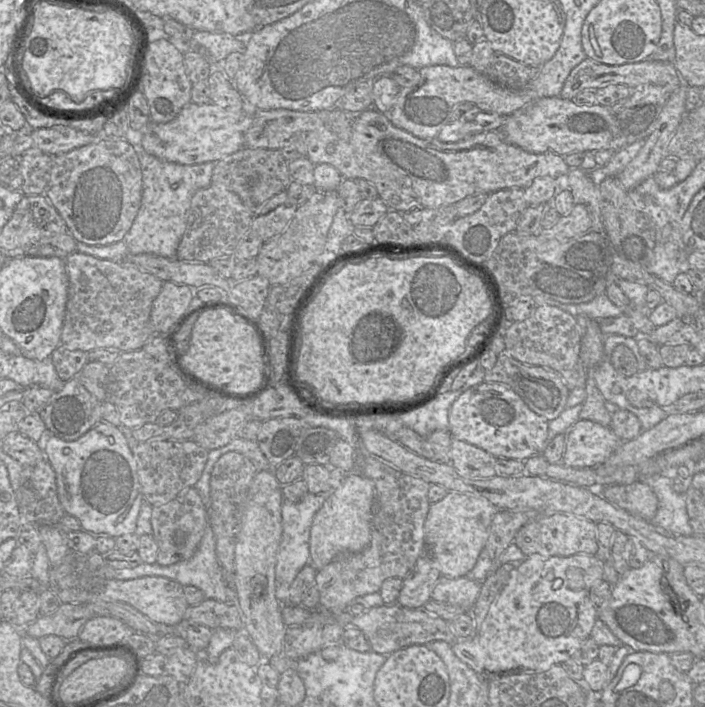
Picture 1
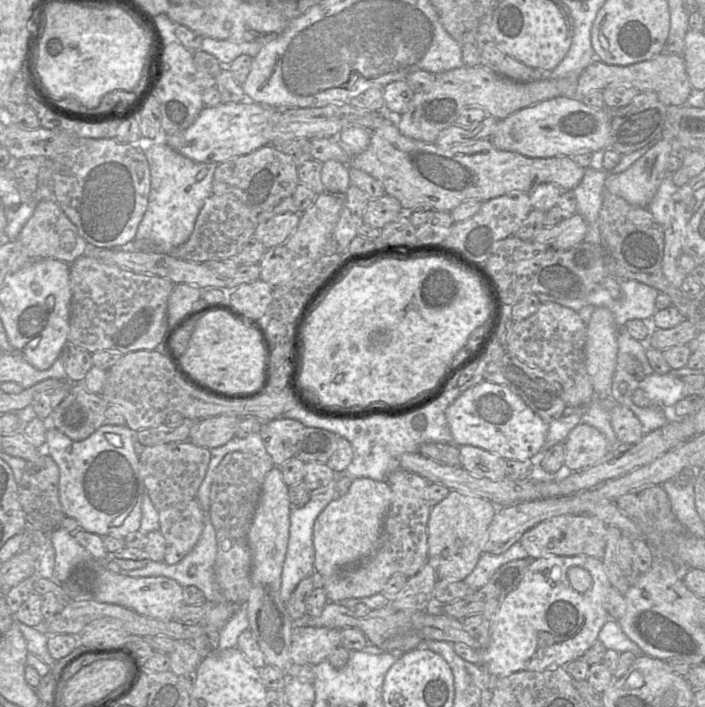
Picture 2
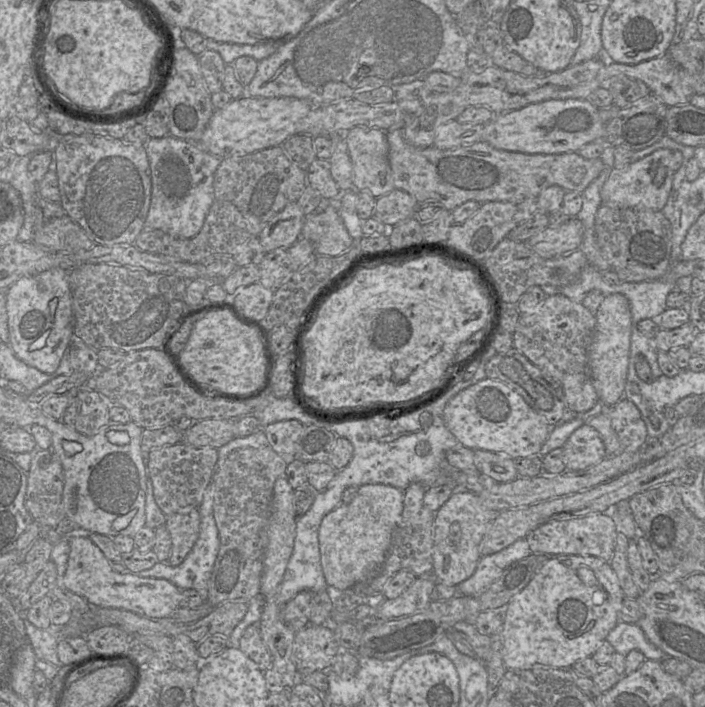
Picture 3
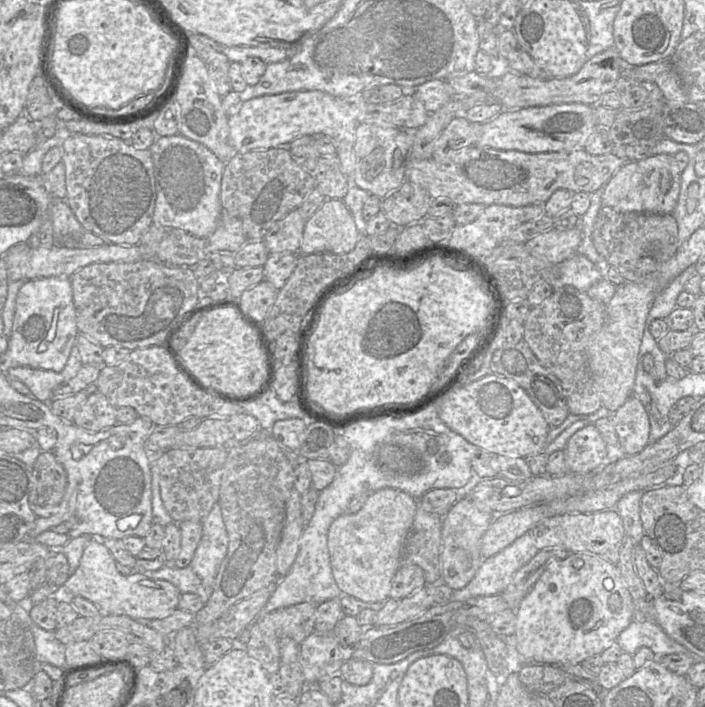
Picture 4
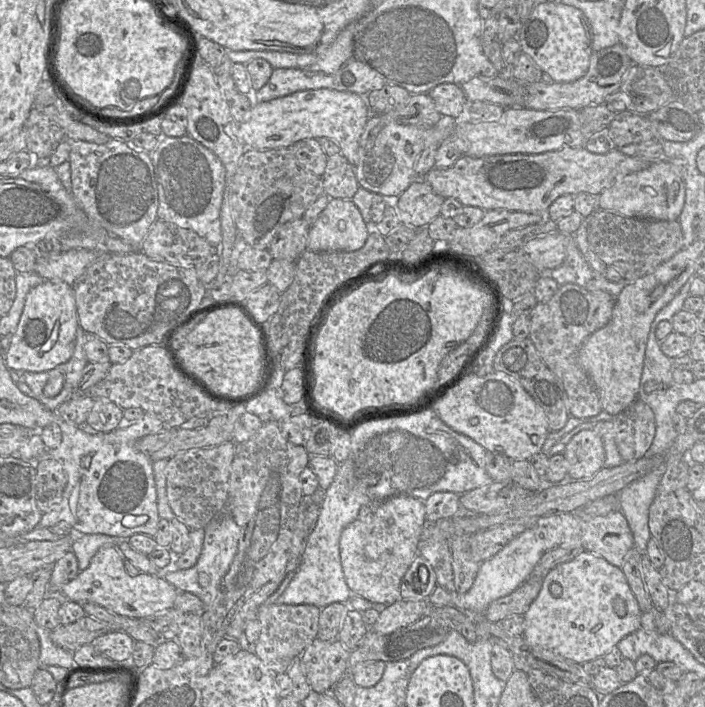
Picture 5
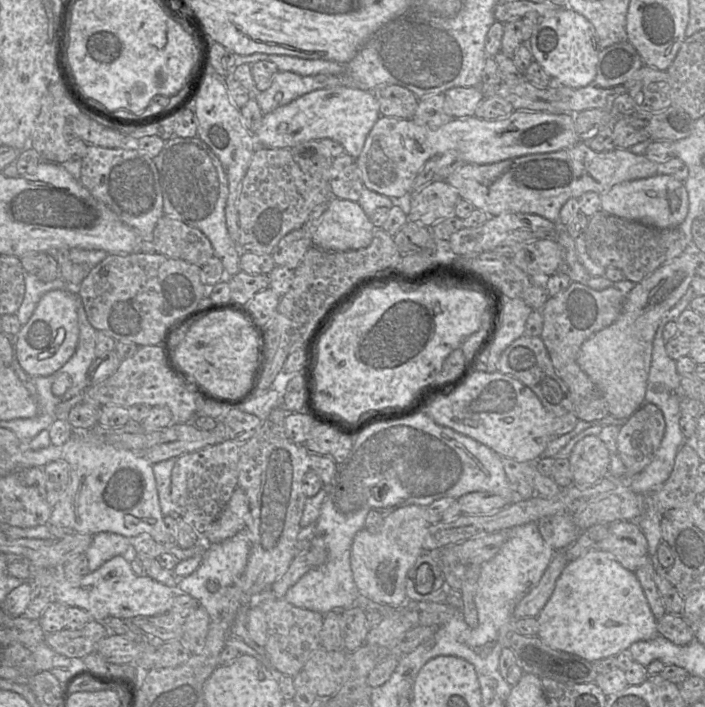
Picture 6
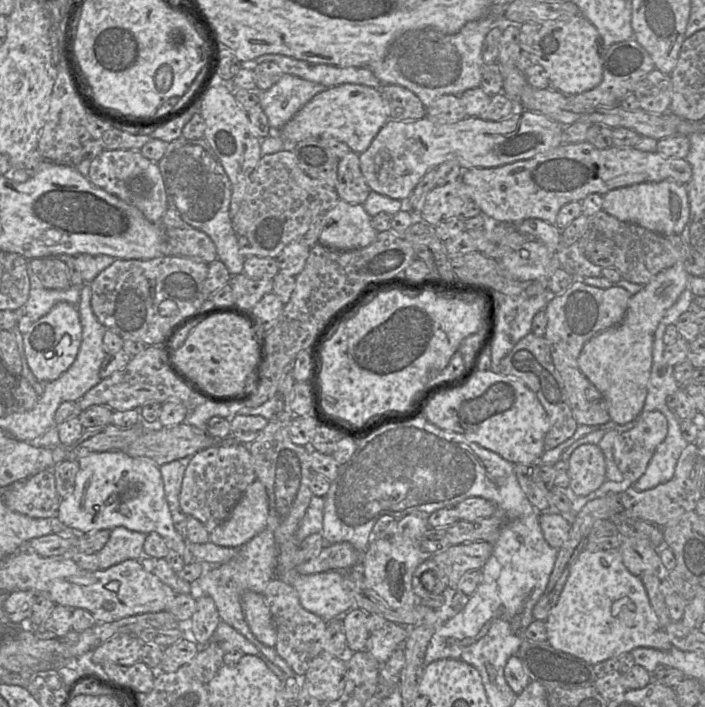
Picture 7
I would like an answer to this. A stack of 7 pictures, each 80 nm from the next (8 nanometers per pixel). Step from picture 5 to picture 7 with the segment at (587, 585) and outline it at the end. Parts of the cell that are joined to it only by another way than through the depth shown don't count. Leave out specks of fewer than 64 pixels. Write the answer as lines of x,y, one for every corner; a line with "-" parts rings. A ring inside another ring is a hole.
618,549
580,552
545,624
547,642
592,665
638,647
659,650
673,647
650,604
641,578
625,567

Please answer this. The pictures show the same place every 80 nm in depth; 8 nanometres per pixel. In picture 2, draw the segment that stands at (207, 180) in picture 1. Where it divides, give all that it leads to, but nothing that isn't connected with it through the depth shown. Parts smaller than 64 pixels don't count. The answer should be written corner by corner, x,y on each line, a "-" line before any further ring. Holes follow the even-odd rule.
142,137
138,141
138,146
145,152
145,156
146,156
148,164
149,164
151,190
150,190
150,194
149,194
148,206
147,206
147,209
145,211
144,217
143,217
143,219
142,219
141,223
139,224
138,229
137,229
135,239
140,240
140,241
149,241
149,242
151,242
152,244
155,245
155,249
153,249
153,251
142,251
142,252
168,253
170,250
172,250
172,249
176,248
177,246
185,243
189,239
189,237
191,236
191,234
194,230
195,222
196,222
196,219
199,215
200,210
202,209
206,200
213,194
213,189
212,189
213,176
214,176
215,169
216,169
218,164
216,164
216,163
195,162
195,161
183,156
182,154
180,154
175,149
168,146
166,143
152,143
151,139
144,138
144,137

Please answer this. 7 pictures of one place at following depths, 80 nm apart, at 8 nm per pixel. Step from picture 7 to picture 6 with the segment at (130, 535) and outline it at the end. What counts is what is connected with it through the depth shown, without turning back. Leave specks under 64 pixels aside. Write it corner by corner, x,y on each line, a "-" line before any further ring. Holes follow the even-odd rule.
100,532
93,535
85,555
89,570
94,571
111,558
131,551
131,538
113,532

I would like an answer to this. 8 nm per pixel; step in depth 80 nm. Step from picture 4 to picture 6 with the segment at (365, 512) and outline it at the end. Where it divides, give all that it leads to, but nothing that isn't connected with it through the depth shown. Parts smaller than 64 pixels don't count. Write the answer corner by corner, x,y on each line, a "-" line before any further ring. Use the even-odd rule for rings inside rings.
409,505
388,514
377,529
362,529
354,537
351,547
351,569
360,594
375,602
402,605
408,602
406,577
408,571
424,552
429,528
426,507

